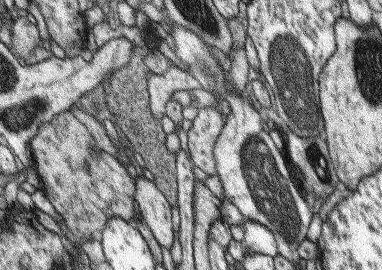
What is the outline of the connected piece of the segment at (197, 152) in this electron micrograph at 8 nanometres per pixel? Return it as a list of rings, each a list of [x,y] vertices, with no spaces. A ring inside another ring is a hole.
[[[210,106],[198,108],[197,118],[186,133],[188,135],[188,150],[194,160],[194,164],[207,175],[215,176],[218,168],[215,158],[215,143],[219,134],[223,133],[226,120],[223,112]]]

